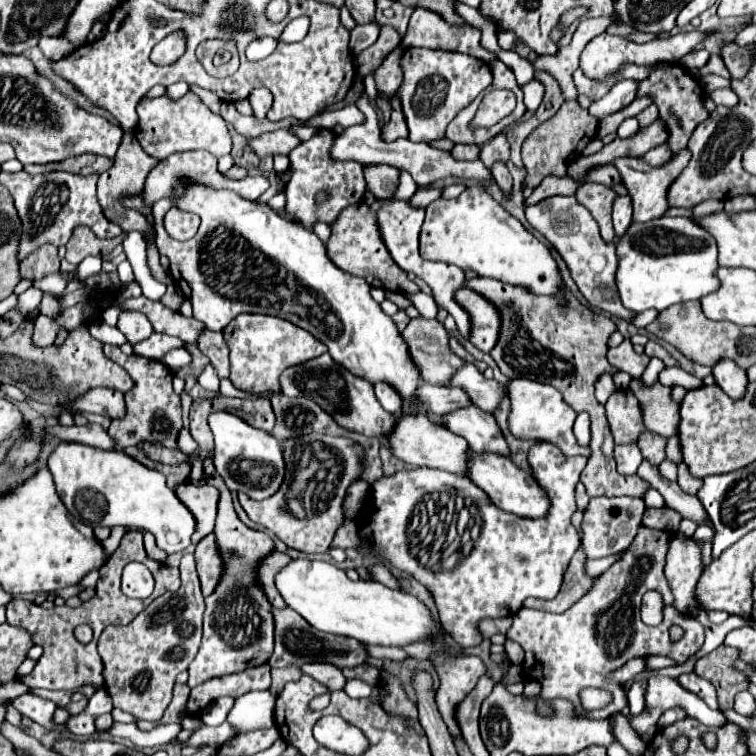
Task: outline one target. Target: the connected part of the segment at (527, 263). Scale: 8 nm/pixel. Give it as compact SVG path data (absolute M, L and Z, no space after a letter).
M481 183L469 185L455 199L441 197L427 205L419 247L425 259L447 261L461 269L473 269L477 275L527 287L535 295L559 295L563 285L557 263L549 249L515 217L511 217Z

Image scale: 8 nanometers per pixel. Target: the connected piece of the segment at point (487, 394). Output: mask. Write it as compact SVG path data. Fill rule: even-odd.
M463 361L463 367L455 371L447 387L463 389L469 395L471 403L481 407L483 411L493 411L501 399L501 387L497 385L497 381L485 379L471 361Z

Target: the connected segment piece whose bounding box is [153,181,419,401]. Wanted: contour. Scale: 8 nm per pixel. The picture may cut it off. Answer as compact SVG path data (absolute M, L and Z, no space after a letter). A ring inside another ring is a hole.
M193 181L183 195L159 199L153 205L153 215L157 249L171 259L169 271L175 285L193 303L193 317L207 329L223 331L241 313L281 317L325 343L329 355L353 375L365 377L371 383L391 383L403 401L415 395L419 371L411 363L407 345L393 319L371 297L367 281L333 265L313 229L279 217L265 203L243 199L235 191L209 189ZM171 207L201 217L201 227L193 239L175 241L167 235L163 217Z

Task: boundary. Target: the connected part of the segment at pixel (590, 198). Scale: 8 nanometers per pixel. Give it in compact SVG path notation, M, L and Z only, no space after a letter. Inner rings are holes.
M585 183L577 191L577 201L589 209L593 219L599 223L603 241L611 243L615 239L613 225L611 225L611 203L615 199L615 193L599 183Z

